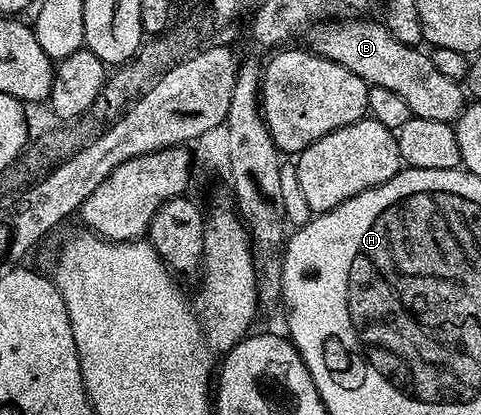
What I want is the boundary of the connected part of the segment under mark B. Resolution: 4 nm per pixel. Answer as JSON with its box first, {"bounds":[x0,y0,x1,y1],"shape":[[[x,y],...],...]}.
{"bounds":[306,16,464,123],"shape":[[[343,16],[338,20],[320,20],[306,31],[306,38],[306,45],[312,52],[349,68],[349,72],[361,76],[361,80],[365,80],[368,87],[380,86],[389,88],[389,92],[397,92],[397,96],[401,96],[401,100],[405,100],[405,104],[409,104],[412,115],[416,118],[454,123],[455,119],[463,113],[464,87],[458,82],[449,80],[449,76],[444,76],[434,66],[430,53],[426,49],[423,51],[423,48],[419,46],[410,46],[397,40],[387,31],[387,27],[382,21],[370,22],[367,16]]]}

